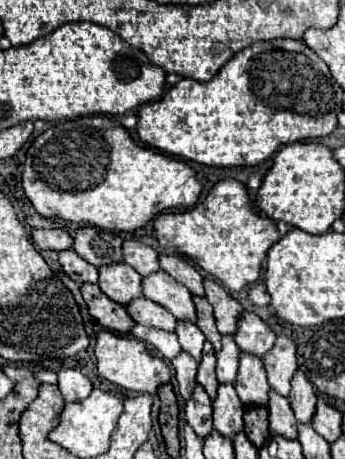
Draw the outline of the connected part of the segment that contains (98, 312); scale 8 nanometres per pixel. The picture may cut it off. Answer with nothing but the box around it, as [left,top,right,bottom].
[82,284,136,332]

